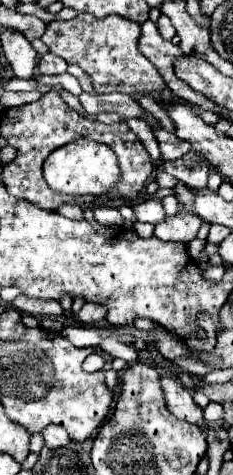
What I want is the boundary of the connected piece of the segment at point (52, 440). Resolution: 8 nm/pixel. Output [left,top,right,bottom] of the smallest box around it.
[41,426,71,448]

